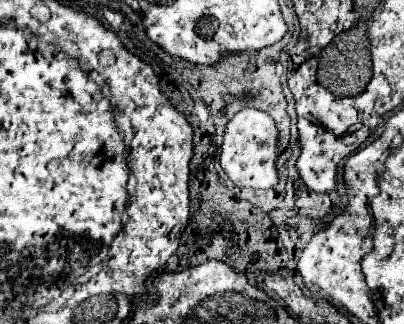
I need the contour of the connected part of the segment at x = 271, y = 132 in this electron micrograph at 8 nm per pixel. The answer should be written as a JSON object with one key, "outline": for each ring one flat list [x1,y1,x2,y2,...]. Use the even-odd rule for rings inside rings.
{"outline":[[249,108,237,112,227,124,221,146,221,168,225,174,241,188,273,188,279,182,275,170,277,134,275,122,265,112]]}

